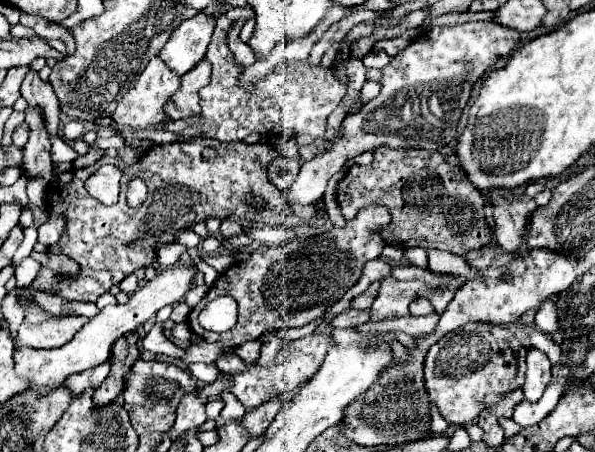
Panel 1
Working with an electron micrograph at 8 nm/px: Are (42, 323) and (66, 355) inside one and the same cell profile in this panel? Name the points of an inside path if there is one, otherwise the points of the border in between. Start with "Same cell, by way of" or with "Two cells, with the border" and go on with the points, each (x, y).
Two cells, with the border (26, 347), (31, 347), (32, 349), (55, 349), (62, 347), (62, 345), (70, 342), (71, 338), (74, 338), (74, 335), (81, 329)

